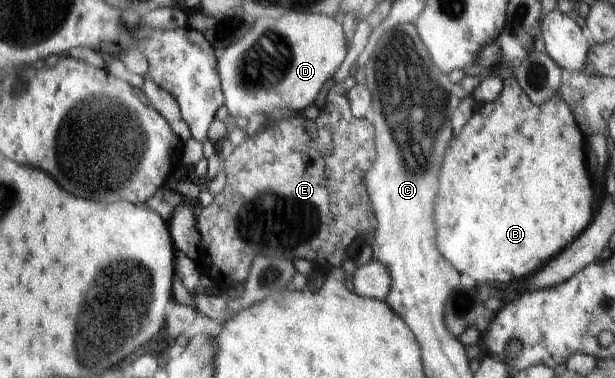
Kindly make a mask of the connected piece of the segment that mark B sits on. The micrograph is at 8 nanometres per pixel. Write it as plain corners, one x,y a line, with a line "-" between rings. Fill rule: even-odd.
512,74
511,77
503,79
503,93
499,99
491,103
480,104
481,109
477,109
471,119
465,123
461,129
459,137
451,137
451,149
447,149
445,161
439,169
439,189
435,195
435,227
437,227
437,249
451,265
461,274
467,273
477,283
485,284
495,281
495,283
510,284
515,277
527,279
536,271
539,271
553,257
559,255
578,235
581,235
591,223
595,216
596,191
593,191
592,176
588,170
588,161
586,155
585,138
571,113
567,103
555,94
549,101
543,105
533,105
531,100
523,93
519,87
517,79

